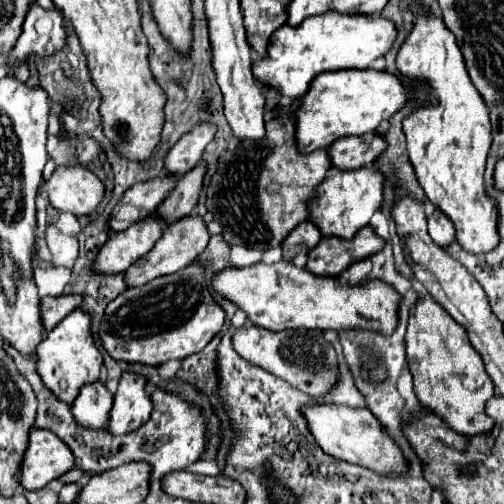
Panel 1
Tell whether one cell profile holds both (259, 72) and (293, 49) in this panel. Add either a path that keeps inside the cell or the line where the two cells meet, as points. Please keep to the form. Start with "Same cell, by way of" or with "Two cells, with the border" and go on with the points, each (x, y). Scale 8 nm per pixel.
Same cell, by way of (269, 69)

